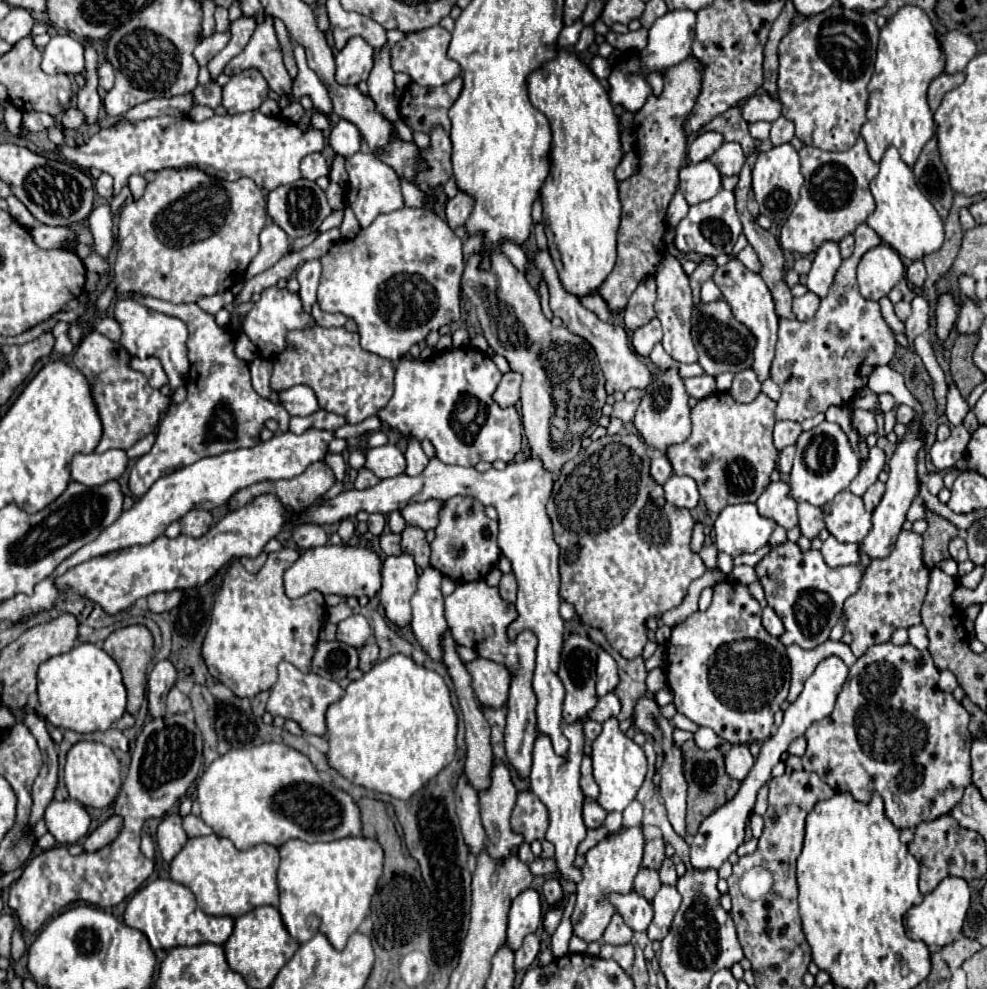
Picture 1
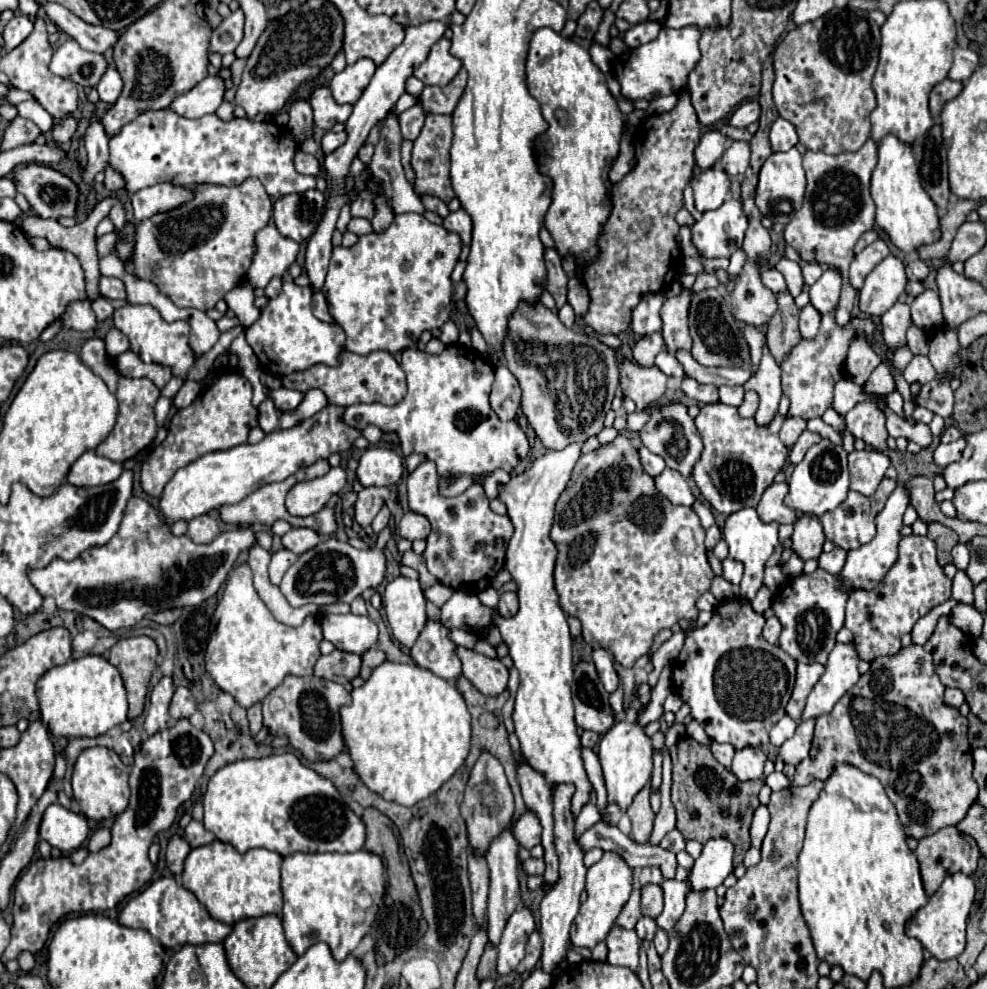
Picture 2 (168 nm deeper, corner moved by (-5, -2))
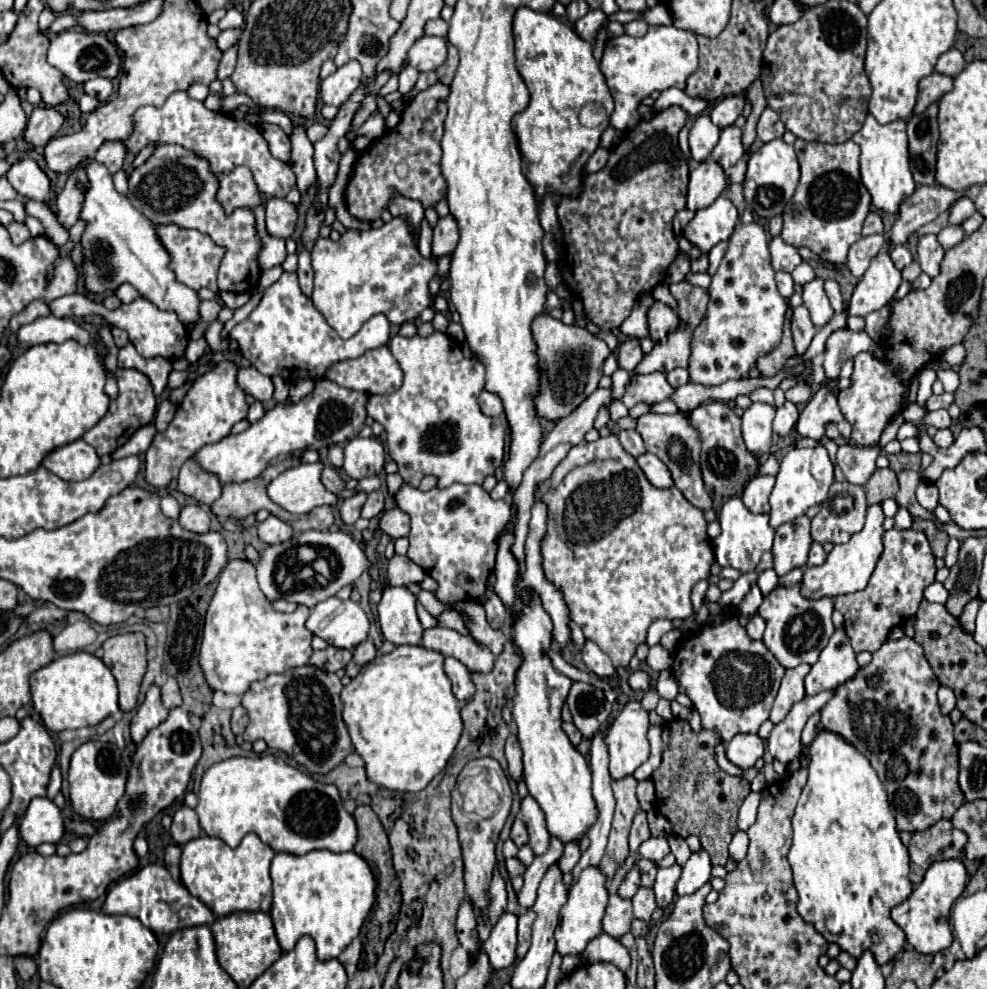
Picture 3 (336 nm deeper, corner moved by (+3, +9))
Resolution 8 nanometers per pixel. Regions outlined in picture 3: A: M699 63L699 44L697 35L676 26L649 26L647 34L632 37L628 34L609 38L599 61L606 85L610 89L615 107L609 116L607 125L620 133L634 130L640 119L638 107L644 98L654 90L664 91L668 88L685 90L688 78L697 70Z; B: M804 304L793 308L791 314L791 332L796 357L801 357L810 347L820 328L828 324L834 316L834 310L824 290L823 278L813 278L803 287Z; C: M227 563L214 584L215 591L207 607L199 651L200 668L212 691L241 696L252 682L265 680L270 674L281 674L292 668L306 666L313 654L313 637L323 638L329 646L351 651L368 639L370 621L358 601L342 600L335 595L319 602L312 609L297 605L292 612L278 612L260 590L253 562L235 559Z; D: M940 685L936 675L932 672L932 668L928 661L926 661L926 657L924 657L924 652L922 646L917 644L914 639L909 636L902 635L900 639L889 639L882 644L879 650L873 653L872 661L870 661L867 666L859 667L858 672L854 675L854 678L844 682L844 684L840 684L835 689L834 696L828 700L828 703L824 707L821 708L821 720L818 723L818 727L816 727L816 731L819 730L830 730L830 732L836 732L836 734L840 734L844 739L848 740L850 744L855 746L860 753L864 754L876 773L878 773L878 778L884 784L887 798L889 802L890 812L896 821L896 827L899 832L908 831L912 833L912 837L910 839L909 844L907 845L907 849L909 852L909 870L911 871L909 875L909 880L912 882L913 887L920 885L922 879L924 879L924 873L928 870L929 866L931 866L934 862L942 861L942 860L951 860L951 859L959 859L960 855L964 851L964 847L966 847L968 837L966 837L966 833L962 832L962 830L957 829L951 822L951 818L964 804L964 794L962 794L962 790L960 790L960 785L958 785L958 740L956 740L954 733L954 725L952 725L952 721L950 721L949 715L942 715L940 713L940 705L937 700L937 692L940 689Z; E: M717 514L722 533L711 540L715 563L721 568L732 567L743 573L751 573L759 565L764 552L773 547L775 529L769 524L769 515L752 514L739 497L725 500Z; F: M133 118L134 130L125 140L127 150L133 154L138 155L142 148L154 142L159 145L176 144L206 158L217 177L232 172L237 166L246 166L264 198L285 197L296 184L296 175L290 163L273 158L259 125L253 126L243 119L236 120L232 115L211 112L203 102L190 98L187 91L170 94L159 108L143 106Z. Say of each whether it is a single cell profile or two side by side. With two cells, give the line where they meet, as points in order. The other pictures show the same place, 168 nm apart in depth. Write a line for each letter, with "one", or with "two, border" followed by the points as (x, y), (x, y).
A: one
B: two, border (803, 304), (808, 311), (809, 318), (818, 329)
C: two, border (311, 609), (304, 625), (313, 636)
D: two, border (950, 819), (942, 818), (926, 829), (912, 833)
E: one
F: one

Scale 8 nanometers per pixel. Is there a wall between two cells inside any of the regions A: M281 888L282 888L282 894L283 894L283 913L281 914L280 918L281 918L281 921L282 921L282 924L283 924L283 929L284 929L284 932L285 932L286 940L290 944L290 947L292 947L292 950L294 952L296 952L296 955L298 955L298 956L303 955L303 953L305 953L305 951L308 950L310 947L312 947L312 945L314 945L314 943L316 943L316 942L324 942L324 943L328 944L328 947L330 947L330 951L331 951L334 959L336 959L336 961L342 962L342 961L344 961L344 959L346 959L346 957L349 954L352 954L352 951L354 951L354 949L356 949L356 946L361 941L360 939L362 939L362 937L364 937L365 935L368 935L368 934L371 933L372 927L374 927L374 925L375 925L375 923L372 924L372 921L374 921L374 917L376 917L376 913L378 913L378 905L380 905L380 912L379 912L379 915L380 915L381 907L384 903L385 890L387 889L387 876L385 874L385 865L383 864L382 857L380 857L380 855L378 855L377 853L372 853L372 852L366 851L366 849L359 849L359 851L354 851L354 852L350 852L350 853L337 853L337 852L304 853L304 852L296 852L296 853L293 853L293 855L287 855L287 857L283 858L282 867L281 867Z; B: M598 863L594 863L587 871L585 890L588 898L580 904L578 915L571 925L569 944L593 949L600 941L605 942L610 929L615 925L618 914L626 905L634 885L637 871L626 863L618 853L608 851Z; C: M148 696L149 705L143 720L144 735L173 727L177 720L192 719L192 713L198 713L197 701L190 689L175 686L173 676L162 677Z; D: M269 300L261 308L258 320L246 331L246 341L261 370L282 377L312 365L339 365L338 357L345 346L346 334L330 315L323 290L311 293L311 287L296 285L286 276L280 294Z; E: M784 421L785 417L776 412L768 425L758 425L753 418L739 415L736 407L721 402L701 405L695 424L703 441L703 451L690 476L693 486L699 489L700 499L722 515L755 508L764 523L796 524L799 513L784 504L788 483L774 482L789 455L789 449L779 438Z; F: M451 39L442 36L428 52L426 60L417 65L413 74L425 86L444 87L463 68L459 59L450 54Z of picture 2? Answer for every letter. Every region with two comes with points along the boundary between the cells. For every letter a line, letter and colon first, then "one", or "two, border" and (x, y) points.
A: one
B: one
C: two, border (175, 686), (168, 711), (176, 720)
D: two, border (313, 293), (310, 303), (313, 314), (325, 322), (334, 322)
E: two, border (773, 481), (763, 491), (755, 507)
F: one

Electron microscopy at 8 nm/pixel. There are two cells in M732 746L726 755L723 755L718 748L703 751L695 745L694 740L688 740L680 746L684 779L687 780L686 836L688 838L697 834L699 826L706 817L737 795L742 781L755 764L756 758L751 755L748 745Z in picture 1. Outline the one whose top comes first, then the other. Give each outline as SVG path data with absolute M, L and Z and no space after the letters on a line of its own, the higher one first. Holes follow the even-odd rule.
M688 740L680 746L680 749L683 756L684 779L687 780L686 836L691 838L697 834L706 817L737 795L742 782L727 774L724 755L718 748L703 751L695 745L694 740Z
M732 745L728 753L724 755L724 765L727 774L737 781L744 781L753 768L756 758L751 755L748 745Z

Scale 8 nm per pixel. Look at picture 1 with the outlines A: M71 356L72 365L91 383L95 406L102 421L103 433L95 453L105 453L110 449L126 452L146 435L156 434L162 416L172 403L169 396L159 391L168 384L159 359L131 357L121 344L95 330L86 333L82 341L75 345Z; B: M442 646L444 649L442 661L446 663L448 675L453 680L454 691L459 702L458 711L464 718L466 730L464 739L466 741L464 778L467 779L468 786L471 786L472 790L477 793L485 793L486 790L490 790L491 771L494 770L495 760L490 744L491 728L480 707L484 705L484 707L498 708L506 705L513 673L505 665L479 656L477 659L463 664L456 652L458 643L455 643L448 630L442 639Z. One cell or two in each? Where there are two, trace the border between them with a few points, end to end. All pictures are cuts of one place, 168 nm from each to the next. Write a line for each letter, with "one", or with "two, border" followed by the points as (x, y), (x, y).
A: two, border (131, 357), (128, 364), (133, 369), (138, 370), (158, 390)
B: two, border (465, 664), (464, 667), (470, 677), (470, 686), (480, 706)

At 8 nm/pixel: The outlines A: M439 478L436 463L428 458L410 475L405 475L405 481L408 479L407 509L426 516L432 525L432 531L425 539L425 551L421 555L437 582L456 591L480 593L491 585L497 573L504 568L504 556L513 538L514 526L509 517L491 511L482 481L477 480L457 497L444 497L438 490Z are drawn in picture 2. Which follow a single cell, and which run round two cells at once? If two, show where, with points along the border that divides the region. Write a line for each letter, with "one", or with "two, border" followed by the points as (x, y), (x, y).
A: one

